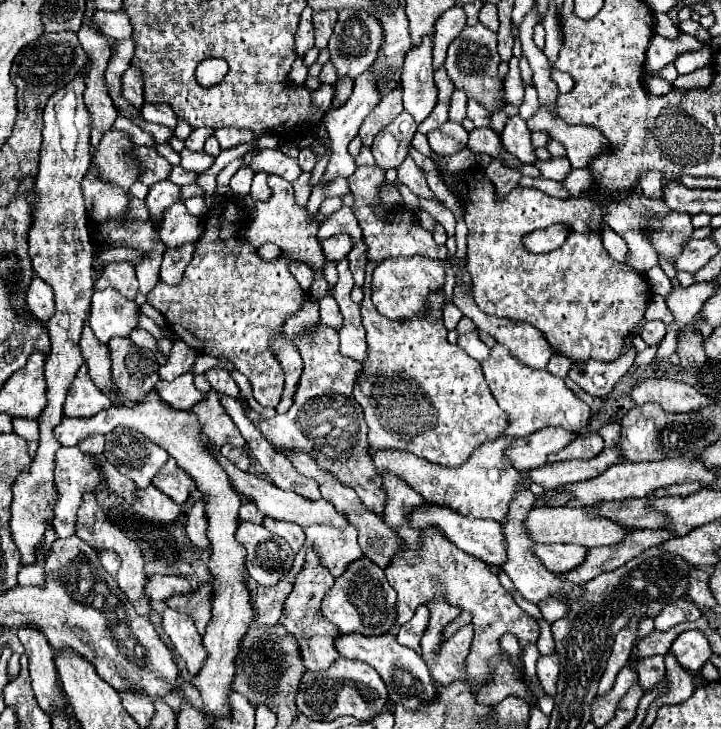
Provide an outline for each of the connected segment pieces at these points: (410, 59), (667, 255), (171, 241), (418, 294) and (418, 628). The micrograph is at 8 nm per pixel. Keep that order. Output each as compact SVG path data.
M426 35L418 47L412 47L406 53L402 67L404 109L416 123L422 123L436 105L436 85L432 73L432 37Z
M670 211L664 219L652 223L652 243L658 251L658 257L676 263L676 257L682 253L682 241L690 240L694 228L691 216L687 213Z
M184 203L170 205L168 211L162 213L162 219L158 223L160 239L166 247L180 247L184 243L194 243L198 235L202 235L202 221L198 217L192 217Z
M396 257L386 259L374 269L372 275L372 303L376 311L388 319L412 319L418 317L420 305L426 303L430 293L444 287L444 261L430 257Z
M420 605L416 609L414 617L398 629L398 635L396 635L398 643L402 643L402 645L406 645L406 647L410 647L414 651L418 651L420 639L422 639L424 631L426 631L426 625L428 625L428 619L430 619L430 609L426 605Z

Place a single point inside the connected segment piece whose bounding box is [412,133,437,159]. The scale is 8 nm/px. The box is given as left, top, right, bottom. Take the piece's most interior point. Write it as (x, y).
(420, 141)

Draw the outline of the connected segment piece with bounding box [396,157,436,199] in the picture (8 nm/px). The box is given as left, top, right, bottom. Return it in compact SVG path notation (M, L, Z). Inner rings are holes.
M406 157L396 171L398 171L398 179L400 179L402 183L406 183L412 193L416 193L418 197L436 199L436 197L432 195L432 191L428 189L428 185L426 185L426 179L424 179L422 169L412 161L412 157Z

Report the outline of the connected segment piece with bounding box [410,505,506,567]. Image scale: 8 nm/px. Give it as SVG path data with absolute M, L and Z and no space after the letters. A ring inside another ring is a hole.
M438 505L420 507L418 511L412 513L410 521L412 521L412 527L416 527L416 529L422 529L426 525L438 525L440 531L458 549L466 551L468 555L474 555L474 557L482 559L488 565L502 567L506 563L506 539L504 539L502 525L498 521L490 521L490 519L462 519L462 515L454 515L454 511L450 511L448 507L438 507Z

